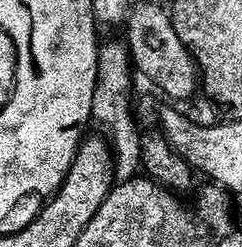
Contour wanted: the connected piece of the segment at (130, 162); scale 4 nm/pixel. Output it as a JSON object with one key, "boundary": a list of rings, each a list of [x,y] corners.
{"boundary":[[[103,42],[99,46],[97,61],[97,81],[92,95],[91,120],[102,125],[106,139],[110,143],[111,153],[114,156],[114,176],[117,180],[126,180],[135,176],[141,168],[142,142],[141,132],[138,133],[136,123],[132,117],[130,103],[130,73],[132,63],[129,52],[121,43]]]}

